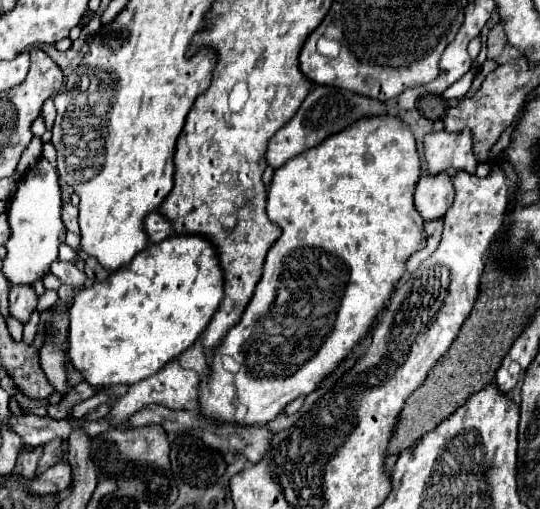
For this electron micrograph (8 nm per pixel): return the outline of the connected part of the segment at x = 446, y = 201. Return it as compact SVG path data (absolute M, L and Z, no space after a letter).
M449 172L439 174L421 174L415 186L415 208L423 220L443 218L445 210L453 204L455 188Z

